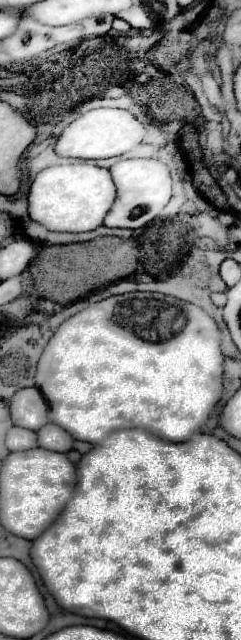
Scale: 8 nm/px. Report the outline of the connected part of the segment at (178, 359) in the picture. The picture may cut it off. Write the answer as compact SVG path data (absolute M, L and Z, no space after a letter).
M108 297L108 299L102 299L102 301L96 301L92 305L88 305L86 309L82 309L80 313L72 315L70 319L66 319L58 329L56 333L50 337L50 341L46 343L40 359L38 359L38 365L36 365L36 387L40 389L40 393L44 395L48 407L50 407L50 421L56 423L58 427L62 427L64 431L68 431L74 439L78 441L88 441L88 443L100 443L104 441L112 431L120 431L120 429L144 429L148 431L150 435L156 435L156 437L166 437L166 441L184 441L188 437L192 437L204 423L206 419L210 417L210 413L214 411L216 403L220 401L220 395L222 395L222 349L220 349L220 329L216 325L216 321L206 315L200 307L194 307L190 303L182 303L180 301L180 309L184 309L184 315L188 319L188 323L184 325L184 331L180 331L180 335L174 335L172 339L164 341L164 343L148 343L148 341L142 341L140 337L136 337L132 331L124 331L122 325L118 325L112 317L114 317L114 309L116 305L120 303L120 299L114 297Z

